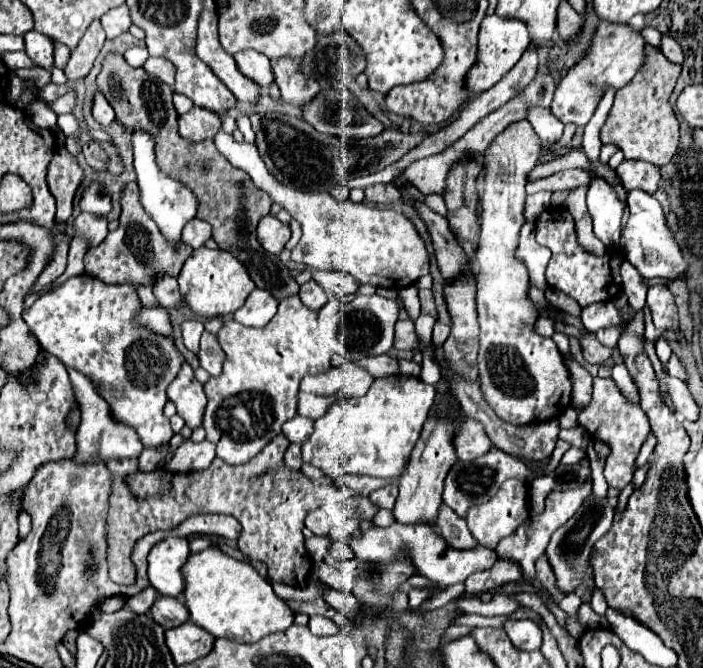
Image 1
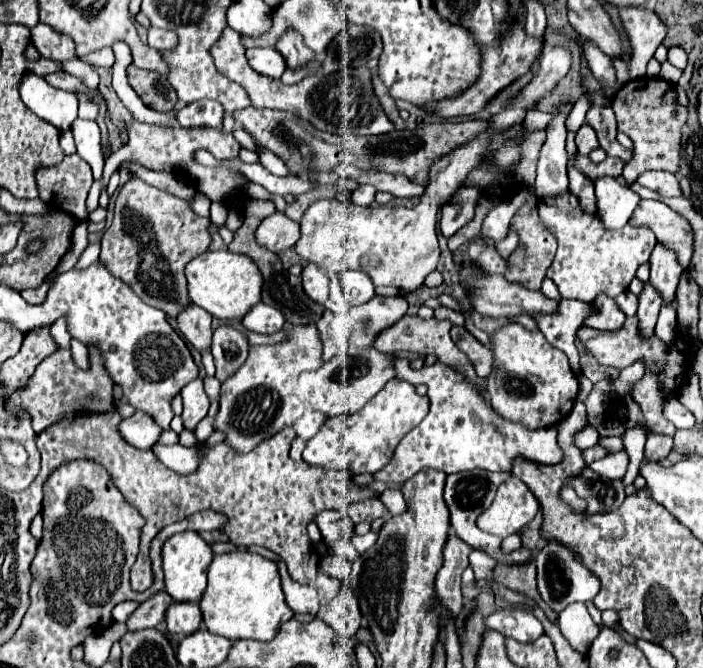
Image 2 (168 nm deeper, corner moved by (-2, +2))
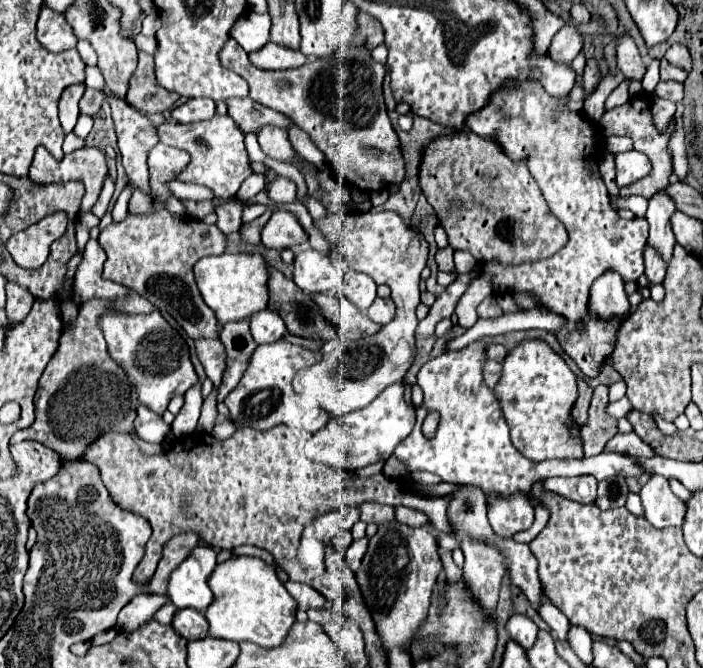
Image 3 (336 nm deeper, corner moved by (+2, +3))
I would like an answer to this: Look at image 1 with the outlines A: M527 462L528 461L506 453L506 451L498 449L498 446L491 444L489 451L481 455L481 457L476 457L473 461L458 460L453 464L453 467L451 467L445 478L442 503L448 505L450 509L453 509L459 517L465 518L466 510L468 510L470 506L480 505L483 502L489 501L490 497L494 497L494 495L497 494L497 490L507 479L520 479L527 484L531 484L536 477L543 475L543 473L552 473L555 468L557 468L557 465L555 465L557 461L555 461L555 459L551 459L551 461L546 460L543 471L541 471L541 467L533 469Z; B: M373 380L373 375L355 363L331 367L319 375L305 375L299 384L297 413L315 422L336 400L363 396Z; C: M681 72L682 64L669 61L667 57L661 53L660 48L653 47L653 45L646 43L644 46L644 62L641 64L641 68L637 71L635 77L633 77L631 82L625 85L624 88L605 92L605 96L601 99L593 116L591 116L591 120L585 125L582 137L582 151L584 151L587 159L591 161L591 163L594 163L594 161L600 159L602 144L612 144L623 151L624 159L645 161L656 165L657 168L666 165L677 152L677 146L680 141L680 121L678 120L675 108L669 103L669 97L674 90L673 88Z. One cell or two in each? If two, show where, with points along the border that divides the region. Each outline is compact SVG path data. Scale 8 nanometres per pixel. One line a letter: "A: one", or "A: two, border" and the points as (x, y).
A: one
B: one
C: two, border (615, 91), (610, 110), (599, 131), (602, 143)

